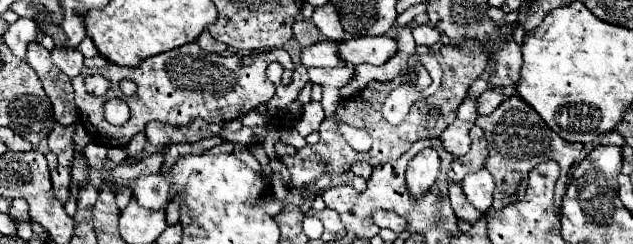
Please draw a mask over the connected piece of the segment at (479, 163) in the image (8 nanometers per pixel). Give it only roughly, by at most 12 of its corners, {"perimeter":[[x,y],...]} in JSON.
{"perimeter":[[471,129],[471,149],[455,159],[449,181],[481,171],[489,159],[483,131]]}

